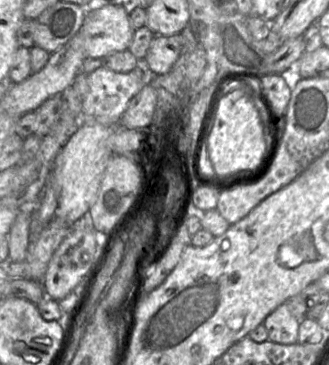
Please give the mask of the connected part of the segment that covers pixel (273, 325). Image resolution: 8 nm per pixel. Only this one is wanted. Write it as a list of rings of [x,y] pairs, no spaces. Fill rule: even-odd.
[[[285,303],[278,306],[263,322],[268,331],[268,340],[279,344],[297,343],[299,324],[300,321]]]

